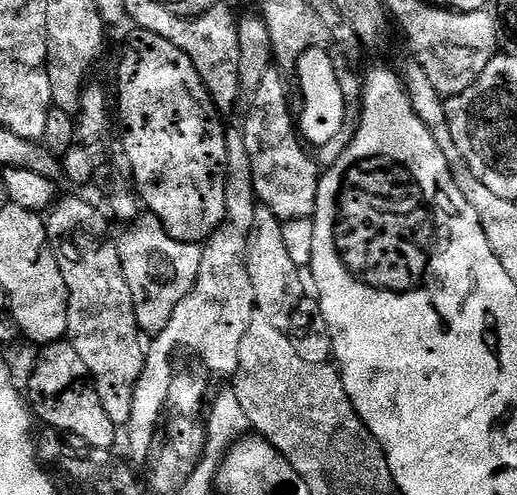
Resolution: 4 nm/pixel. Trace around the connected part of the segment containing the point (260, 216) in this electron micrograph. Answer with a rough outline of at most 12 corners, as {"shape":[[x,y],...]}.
{"shape":[[259,205],[246,249],[257,313],[286,329],[304,297],[282,223]]}

